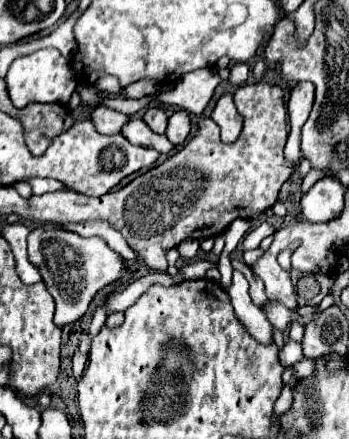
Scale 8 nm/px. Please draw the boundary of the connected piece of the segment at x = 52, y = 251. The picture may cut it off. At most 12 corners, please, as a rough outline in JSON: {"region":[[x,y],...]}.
{"region":[[31,230],[29,260],[55,300],[79,320],[123,258],[101,238]]}

